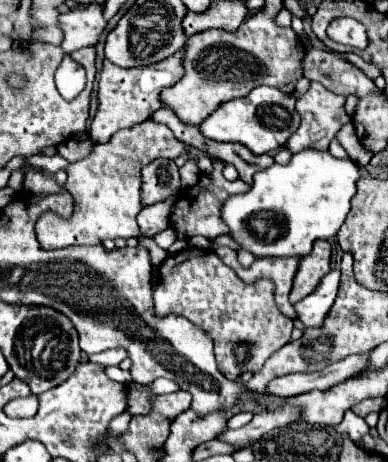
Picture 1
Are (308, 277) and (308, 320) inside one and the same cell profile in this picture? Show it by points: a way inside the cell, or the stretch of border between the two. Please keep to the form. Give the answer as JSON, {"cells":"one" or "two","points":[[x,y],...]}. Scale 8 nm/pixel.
{"cells":"two","points":[[294,305],[299,300],[305,298],[305,296],[310,296],[311,292],[314,292],[315,288],[318,287],[323,276],[326,276],[332,268]]}

